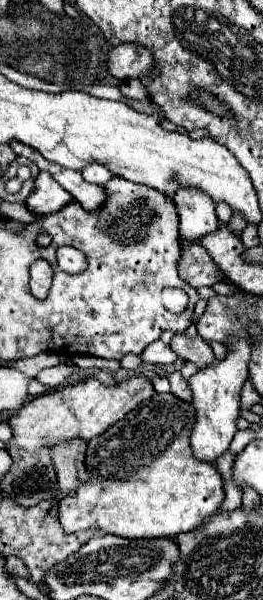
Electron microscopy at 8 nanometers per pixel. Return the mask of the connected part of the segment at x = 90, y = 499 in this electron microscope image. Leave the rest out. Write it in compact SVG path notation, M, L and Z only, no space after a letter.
M170 392L168 394L154 394L152 398L148 398L148 402L142 402L134 410L130 410L126 414L126 418L122 418L120 422L110 426L104 434L100 434L98 438L92 438L88 442L88 452L86 452L86 470L88 470L90 480L86 484L82 484L74 496L68 496L60 502L60 524L62 524L62 528L68 534L70 532L80 532L80 530L86 530L86 528L100 528L106 534L124 536L124 538L178 536L180 532L190 532L192 528L198 528L204 522L204 518L212 516L220 508L220 504L224 500L224 480L222 480L222 474L218 472L218 468L212 462L198 462L198 458L194 458L194 454L190 450L190 430L194 426L194 416L196 416L196 410L194 410L192 402L184 402Z

